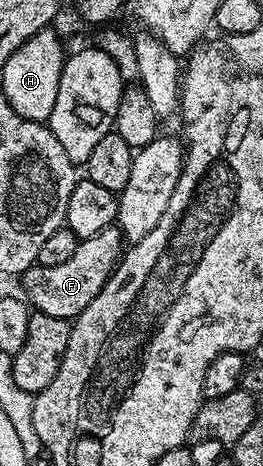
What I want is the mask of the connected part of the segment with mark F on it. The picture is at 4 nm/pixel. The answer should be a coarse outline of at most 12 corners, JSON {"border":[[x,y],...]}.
{"border":[[119,227],[59,266],[27,268],[27,303],[71,321],[120,263]]}

